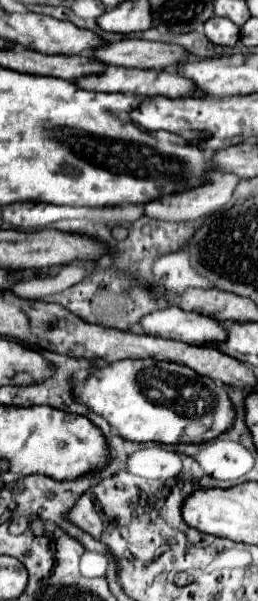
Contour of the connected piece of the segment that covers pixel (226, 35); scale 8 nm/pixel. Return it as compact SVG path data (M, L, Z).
M212 16L212 20L208 20L204 24L204 34L210 42L220 44L220 46L234 46L238 42L240 36L240 28L236 24L232 24L228 18L218 18Z

